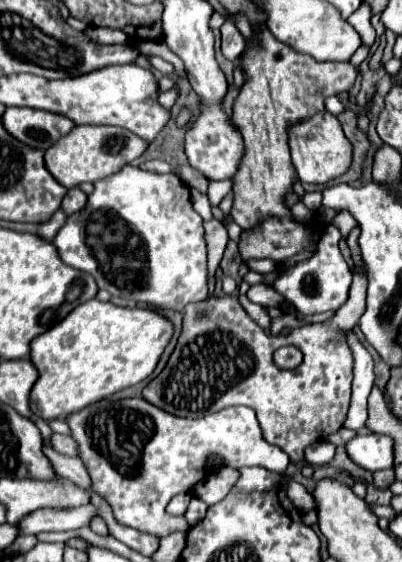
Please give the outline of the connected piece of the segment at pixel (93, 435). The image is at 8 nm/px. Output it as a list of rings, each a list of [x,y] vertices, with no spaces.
[[[126,398],[126,400],[100,400],[72,416],[68,416],[68,426],[74,434],[74,440],[80,448],[80,458],[88,468],[92,478],[92,488],[108,500],[114,510],[116,520],[120,524],[128,524],[142,532],[152,532],[160,538],[175,531],[187,531],[189,525],[183,516],[175,517],[164,512],[166,504],[176,494],[190,492],[198,482],[202,482],[210,468],[208,458],[220,458],[228,468],[244,468],[244,466],[262,466],[270,472],[282,474],[286,472],[290,460],[286,452],[268,444],[262,436],[262,428],[256,420],[256,414],[246,406],[224,408],[214,414],[206,414],[200,418],[178,418],[152,406],[144,398]]]

